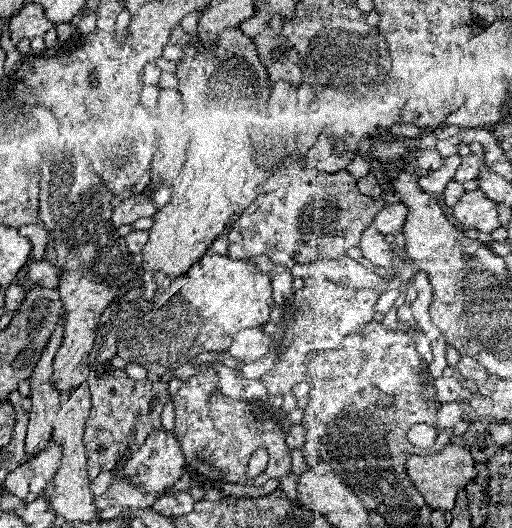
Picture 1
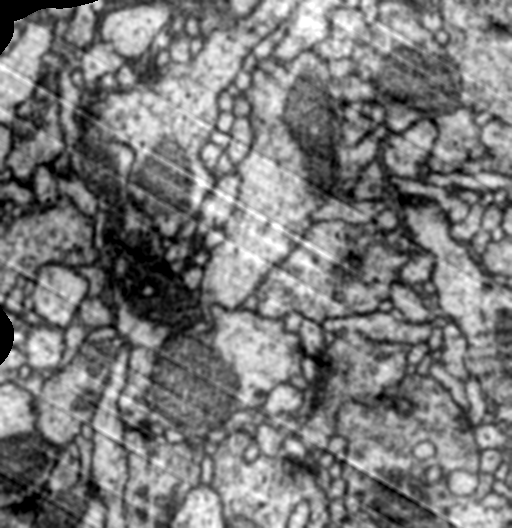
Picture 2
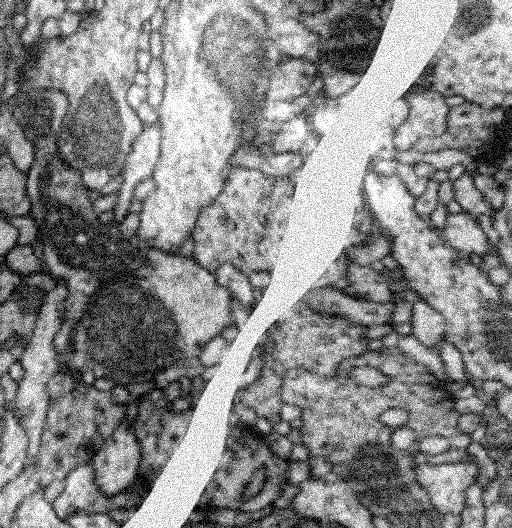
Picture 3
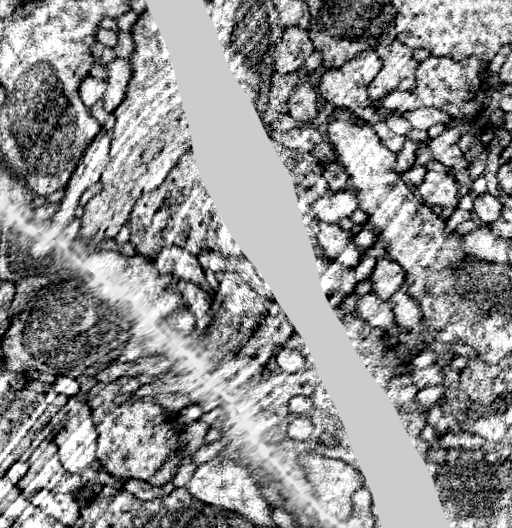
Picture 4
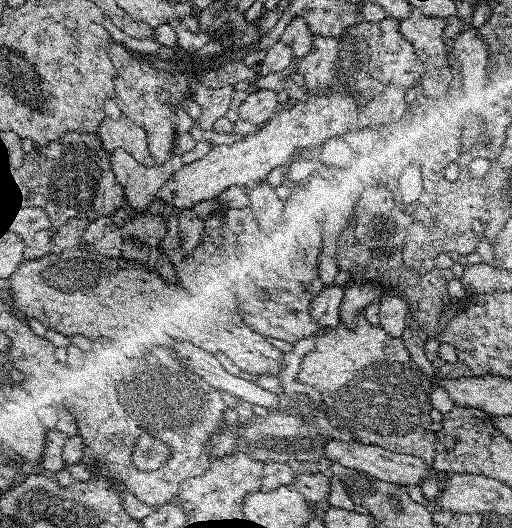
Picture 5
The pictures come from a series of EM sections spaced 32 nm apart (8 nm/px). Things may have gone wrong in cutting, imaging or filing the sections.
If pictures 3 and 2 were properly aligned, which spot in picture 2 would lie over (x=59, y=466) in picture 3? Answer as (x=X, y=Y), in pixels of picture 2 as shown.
(x=142, y=523)

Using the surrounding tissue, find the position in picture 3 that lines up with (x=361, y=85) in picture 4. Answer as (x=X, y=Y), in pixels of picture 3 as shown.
(x=389, y=130)

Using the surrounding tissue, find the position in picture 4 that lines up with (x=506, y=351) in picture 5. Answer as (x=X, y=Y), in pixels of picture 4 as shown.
(x=117, y=453)

